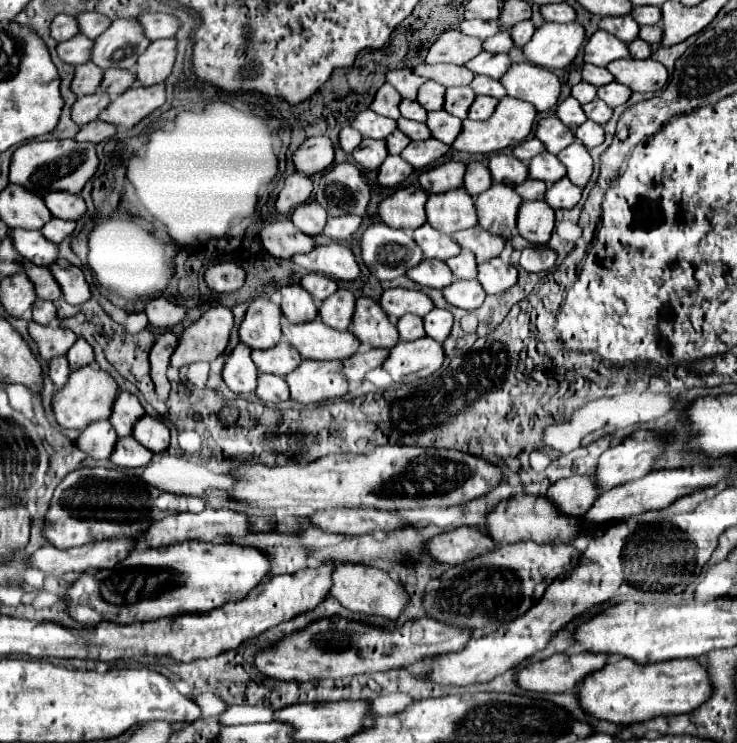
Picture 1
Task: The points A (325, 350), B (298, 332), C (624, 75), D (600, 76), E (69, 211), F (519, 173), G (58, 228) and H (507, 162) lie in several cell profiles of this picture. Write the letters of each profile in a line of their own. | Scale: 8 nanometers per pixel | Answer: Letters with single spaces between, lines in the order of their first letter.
A B
C
D
E
F H
G

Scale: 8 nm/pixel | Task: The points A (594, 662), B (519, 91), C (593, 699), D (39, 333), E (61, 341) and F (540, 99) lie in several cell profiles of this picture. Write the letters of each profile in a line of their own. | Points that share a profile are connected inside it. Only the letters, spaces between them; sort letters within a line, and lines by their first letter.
A
B F
C
D E

